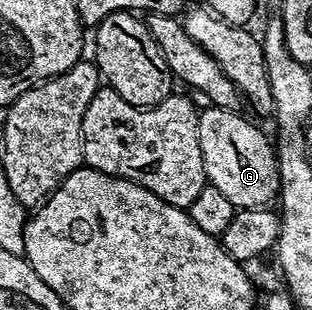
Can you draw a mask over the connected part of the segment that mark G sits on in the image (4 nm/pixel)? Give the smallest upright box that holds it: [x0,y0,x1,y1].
[200,105,280,209]

